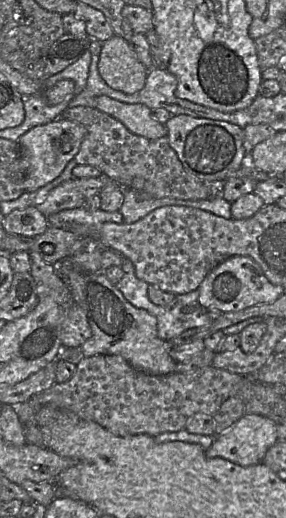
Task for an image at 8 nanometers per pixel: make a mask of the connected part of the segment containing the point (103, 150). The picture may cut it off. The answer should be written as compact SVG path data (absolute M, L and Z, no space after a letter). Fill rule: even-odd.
M68 107L61 117L86 128L86 135L74 157L76 163L96 167L102 174L117 181L120 187L129 187L132 179L139 177L145 181L141 192L152 198L205 200L220 195L222 183L199 180L186 172L167 136L151 140L135 135L112 116L92 107Z

